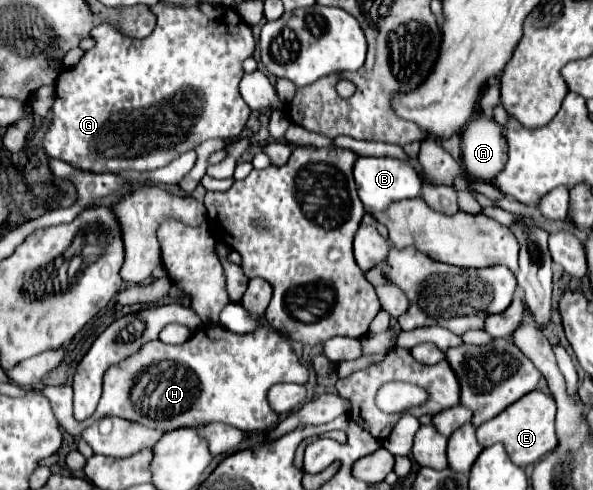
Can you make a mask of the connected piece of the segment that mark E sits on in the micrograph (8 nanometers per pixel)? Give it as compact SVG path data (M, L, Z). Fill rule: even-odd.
M533 391L521 401L509 405L509 409L501 411L497 417L489 419L485 425L477 427L477 439L483 447L493 443L503 443L513 463L519 467L527 467L537 463L543 455L551 453L557 447L557 431L555 431L555 401L551 395L543 391Z

